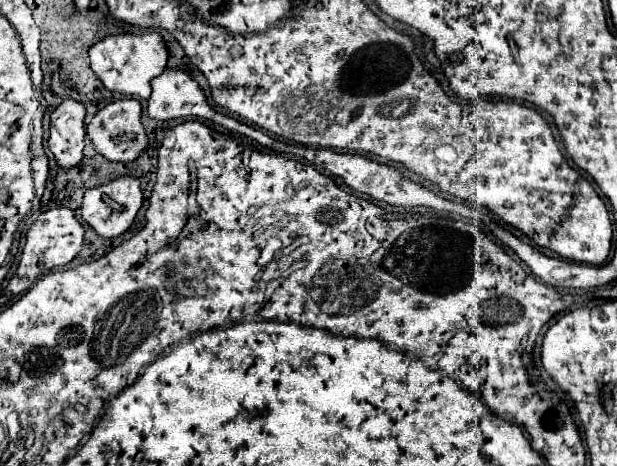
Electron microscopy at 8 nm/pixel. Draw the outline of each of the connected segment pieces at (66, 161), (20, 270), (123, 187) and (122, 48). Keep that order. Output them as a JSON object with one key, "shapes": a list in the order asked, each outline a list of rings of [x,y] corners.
{"shapes":[[[[65,100],[51,114],[49,150],[53,152],[57,166],[63,170],[75,168],[83,160],[85,148],[85,106],[75,100]]],[[[61,206],[61,208],[51,208],[51,210],[43,212],[25,234],[27,242],[23,246],[19,266],[17,266],[13,278],[9,280],[3,296],[15,298],[15,296],[27,292],[41,276],[45,276],[53,268],[69,264],[79,254],[79,250],[83,246],[83,234],[85,234],[85,230],[79,224],[79,220],[73,216],[73,210]]],[[[123,176],[113,182],[107,182],[103,186],[89,188],[83,198],[81,216],[101,238],[117,238],[133,226],[133,220],[135,220],[141,204],[143,204],[143,194],[141,194],[139,182],[135,178]]],[[[157,32],[143,36],[117,34],[117,36],[107,36],[97,44],[93,44],[89,48],[89,60],[91,60],[91,70],[107,90],[147,100],[151,94],[151,84],[149,84],[151,78],[159,76],[167,68],[167,46]]]]}

